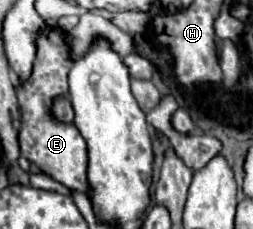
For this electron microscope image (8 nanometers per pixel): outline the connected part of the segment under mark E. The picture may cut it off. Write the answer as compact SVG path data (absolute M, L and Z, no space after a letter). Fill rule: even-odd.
M44 28L44 34L36 38L36 62L32 66L32 74L28 80L18 82L18 110L20 110L20 130L18 144L20 156L28 158L36 164L44 174L62 182L70 190L80 190L90 194L90 186L86 180L88 156L86 142L70 122L60 122L52 114L52 100L56 96L68 96L68 72L72 68L72 52L64 42L64 30L60 28Z

